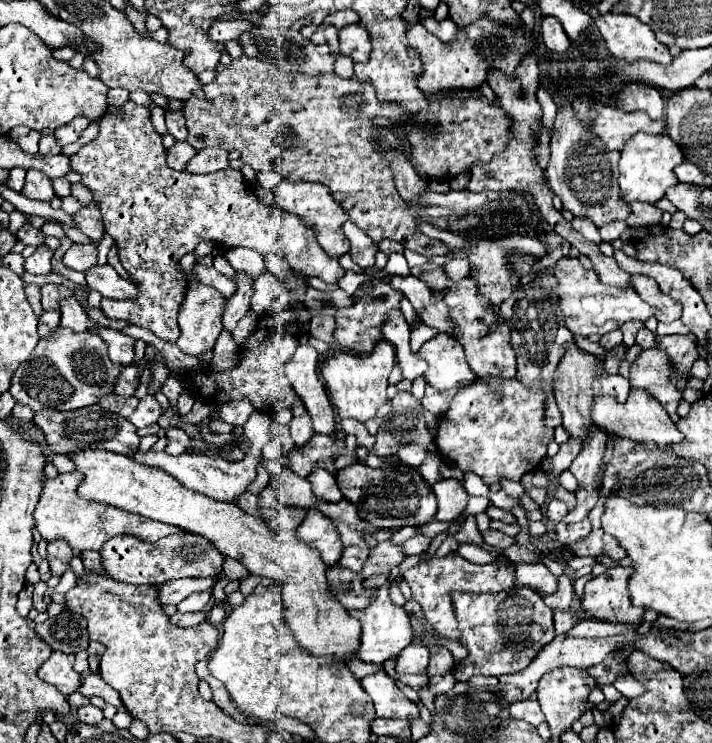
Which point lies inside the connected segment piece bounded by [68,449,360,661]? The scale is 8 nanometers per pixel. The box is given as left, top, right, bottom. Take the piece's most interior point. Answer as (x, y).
(318, 621)

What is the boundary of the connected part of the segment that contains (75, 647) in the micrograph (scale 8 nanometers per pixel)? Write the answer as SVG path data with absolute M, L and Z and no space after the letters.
M64 609L58 617L50 617L44 623L36 623L34 631L50 645L52 651L78 653L88 647L86 619L70 609Z

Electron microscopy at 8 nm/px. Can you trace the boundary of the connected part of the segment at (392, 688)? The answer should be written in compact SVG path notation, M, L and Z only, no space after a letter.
M384 669L364 677L362 687L372 697L378 717L392 717L392 719L418 717L418 707L406 699L406 695L396 687L394 679L384 673Z

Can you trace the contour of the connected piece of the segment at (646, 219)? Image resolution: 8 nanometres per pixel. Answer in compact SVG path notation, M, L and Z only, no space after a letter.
M632 203L632 215L626 221L630 227L642 227L642 225L656 225L662 217L662 209L648 203Z

